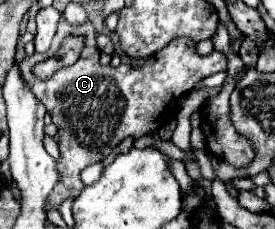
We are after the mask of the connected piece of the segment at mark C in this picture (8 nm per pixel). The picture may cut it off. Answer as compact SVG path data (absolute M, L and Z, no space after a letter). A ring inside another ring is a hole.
M63 18L59 22L57 34L51 42L49 52L27 56L19 68L25 78L25 82L31 86L33 94L47 106L47 110L53 116L53 122L59 128L59 160L57 160L57 172L59 182L51 190L45 202L45 210L59 208L65 200L75 200L79 192L83 190L81 182L81 170L89 164L101 162L105 156L111 154L111 150L127 136L139 138L153 130L161 128L175 118L177 114L177 102L183 94L193 90L193 86L215 72L227 70L227 56L219 50L213 50L209 56L199 56L195 52L195 42L187 38L175 38L171 40L161 52L149 60L151 64L143 64L139 68L133 68L129 64L121 64L117 68L113 66L101 66L99 64L99 48L95 44L97 32L93 24L87 20L83 26L69 26ZM65 36L83 36L85 46L81 50L81 56L75 64L63 66L57 70L49 80L39 80L33 74L35 64L53 58Z

